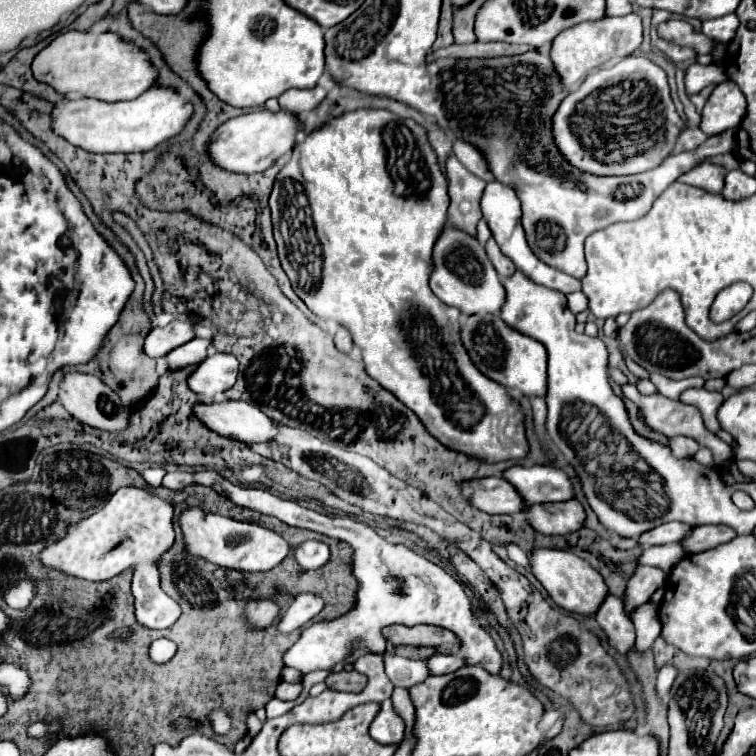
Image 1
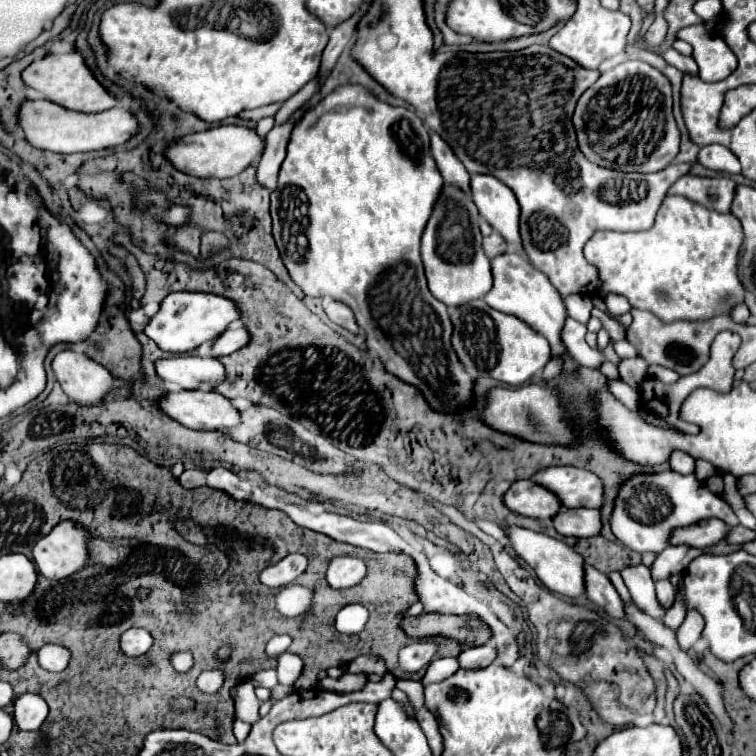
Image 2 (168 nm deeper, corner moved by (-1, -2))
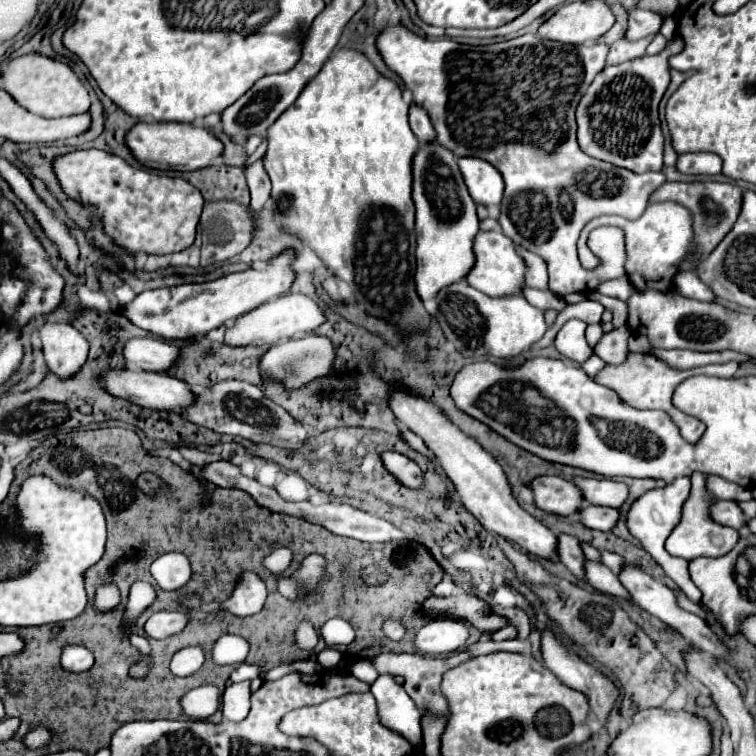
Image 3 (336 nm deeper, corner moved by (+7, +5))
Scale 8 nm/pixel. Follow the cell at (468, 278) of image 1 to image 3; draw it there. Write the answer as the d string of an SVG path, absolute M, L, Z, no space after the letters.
M437 141L421 145L413 161L413 201L417 207L417 293L423 301L433 299L443 287L463 281L475 265L473 241L479 233L477 205L471 201L457 167L457 157Z

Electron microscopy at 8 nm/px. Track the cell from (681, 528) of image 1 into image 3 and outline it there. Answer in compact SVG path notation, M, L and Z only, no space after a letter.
M715 501L711 505L711 519L719 525L727 525L737 531L741 531L745 527L743 525L745 515L741 513L741 509L733 501Z

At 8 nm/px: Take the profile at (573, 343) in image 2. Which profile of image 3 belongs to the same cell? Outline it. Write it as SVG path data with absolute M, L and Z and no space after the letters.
M525 287L523 289L523 295L527 301L531 301L531 305L535 305L537 309L541 311L547 311L547 309L555 309L557 313L561 313L565 309L565 301L561 297L555 297L551 291L543 293L543 291L537 291L537 289L529 289Z

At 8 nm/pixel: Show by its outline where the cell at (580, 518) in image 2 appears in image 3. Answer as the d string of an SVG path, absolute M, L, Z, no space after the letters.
M583 505L577 511L577 521L589 529L597 531L611 531L617 523L619 511L611 507L597 507L597 505Z

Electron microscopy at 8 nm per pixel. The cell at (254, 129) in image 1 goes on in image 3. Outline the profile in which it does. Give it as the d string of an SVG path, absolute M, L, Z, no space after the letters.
M139 121L127 133L127 145L133 155L151 169L161 171L197 171L219 155L223 155L223 143L211 135L205 127L197 127L191 123L159 123L159 121Z

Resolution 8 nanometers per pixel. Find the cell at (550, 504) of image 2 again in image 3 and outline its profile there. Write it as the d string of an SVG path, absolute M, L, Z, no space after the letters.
M535 477L529 483L537 509L555 515L575 515L583 503L581 493L563 477Z

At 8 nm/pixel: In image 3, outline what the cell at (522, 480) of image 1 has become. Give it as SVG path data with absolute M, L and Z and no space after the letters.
M571 477L571 483L581 491L583 501L591 505L621 507L627 497L627 485L607 477Z

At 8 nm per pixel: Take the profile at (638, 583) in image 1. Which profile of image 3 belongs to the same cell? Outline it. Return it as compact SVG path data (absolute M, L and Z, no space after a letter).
M691 473L691 497L687 499L687 505L683 507L681 523L673 529L673 533L665 541L665 549L673 557L681 559L695 559L695 557L721 557L723 553L731 551L733 545L739 541L739 531L731 527L721 527L709 519L709 505L715 501L715 497L705 489L705 477L701 473Z

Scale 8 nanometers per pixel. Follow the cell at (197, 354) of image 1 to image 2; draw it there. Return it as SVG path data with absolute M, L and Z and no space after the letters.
M239 326L239 328L227 328L213 344L213 356L219 358L219 356L227 356L227 354L233 354L241 348L245 348L249 344L249 330L245 326Z

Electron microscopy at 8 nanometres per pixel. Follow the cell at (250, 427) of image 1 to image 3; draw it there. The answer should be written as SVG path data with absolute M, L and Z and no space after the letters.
M131 369L107 371L107 373L103 373L103 385L107 385L107 389L115 397L123 397L123 399L127 399L135 405L155 409L155 411L187 409L187 407L195 405L195 399L197 399L185 381L181 381L177 377L171 377L167 373L135 373Z

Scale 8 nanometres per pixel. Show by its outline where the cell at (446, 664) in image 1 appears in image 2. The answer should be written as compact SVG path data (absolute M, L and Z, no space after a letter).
M483 644L483 646L463 650L457 658L461 662L461 668L485 668L491 662L495 662L495 656L497 656L495 646Z

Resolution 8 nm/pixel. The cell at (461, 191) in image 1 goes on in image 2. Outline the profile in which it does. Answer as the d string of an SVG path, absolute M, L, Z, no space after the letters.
M431 132L431 154L447 184L455 184L463 190L469 190L469 172L459 162L459 158L451 152L451 148L441 140L441 136L435 132Z

